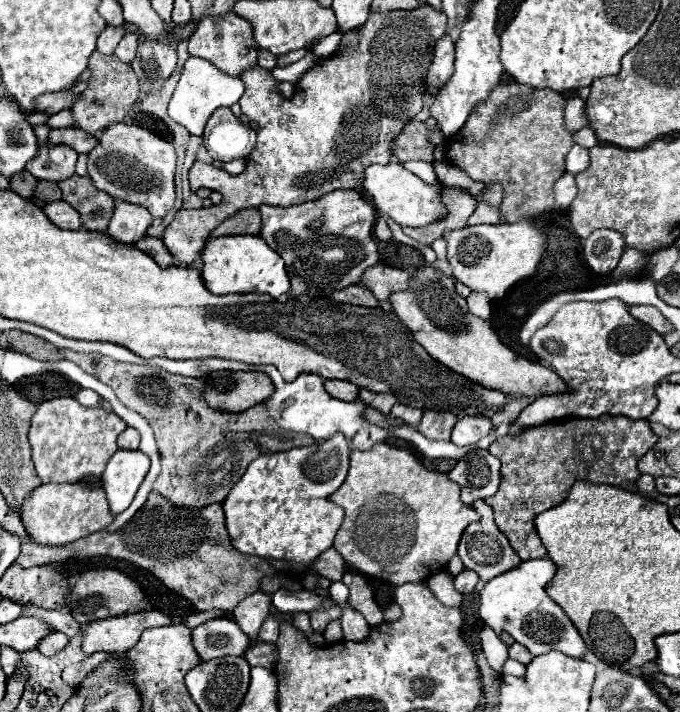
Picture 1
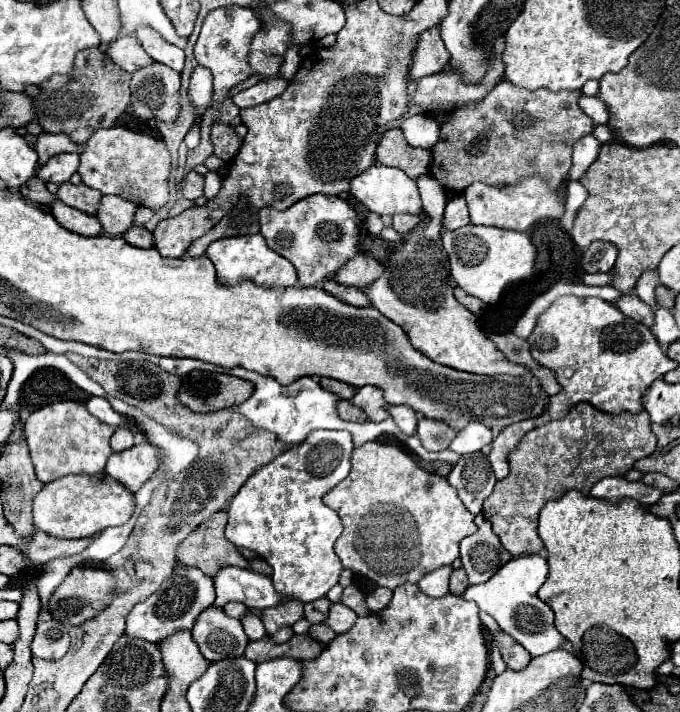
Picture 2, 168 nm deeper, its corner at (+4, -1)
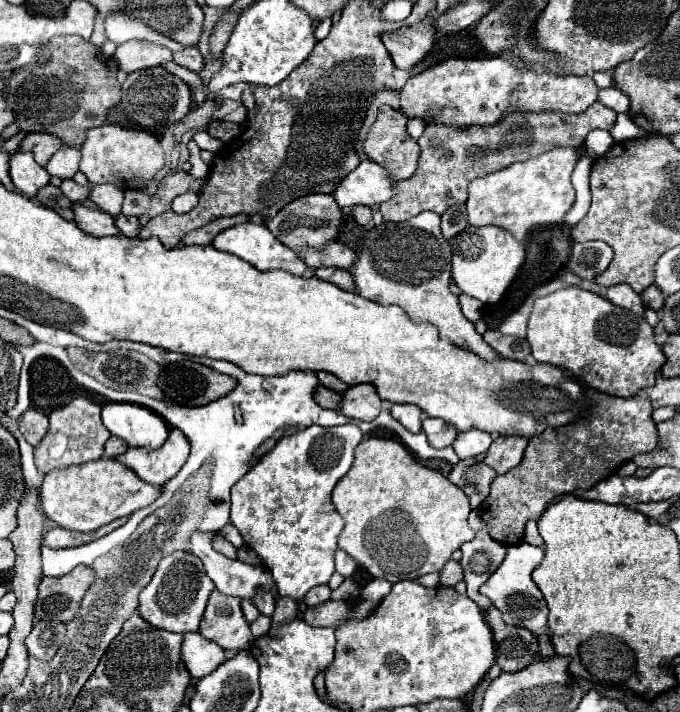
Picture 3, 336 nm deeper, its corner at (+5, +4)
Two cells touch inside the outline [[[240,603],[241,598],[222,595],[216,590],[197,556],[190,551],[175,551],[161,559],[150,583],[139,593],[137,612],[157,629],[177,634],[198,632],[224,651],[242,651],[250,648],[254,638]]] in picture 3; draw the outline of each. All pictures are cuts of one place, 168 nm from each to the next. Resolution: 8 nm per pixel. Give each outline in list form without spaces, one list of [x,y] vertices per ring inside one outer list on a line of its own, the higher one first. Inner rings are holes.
[[[175,551],[161,559],[150,583],[139,593],[137,612],[157,629],[177,634],[198,632],[213,590],[215,584],[207,576],[203,562],[190,551]]]
[[[213,590],[198,633],[207,641],[215,642],[224,651],[248,650],[254,638],[240,603],[242,599],[239,597],[222,595]]]

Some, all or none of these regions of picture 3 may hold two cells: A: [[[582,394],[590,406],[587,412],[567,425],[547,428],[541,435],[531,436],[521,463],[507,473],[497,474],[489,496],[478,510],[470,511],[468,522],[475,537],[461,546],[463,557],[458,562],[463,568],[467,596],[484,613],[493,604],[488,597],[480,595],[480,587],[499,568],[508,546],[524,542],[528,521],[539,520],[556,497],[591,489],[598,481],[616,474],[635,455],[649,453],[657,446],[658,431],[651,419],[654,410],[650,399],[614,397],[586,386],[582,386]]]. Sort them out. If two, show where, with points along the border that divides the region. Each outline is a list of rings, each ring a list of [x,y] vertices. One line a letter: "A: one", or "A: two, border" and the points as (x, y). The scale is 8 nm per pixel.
A: two, border (478, 510), (478, 515), (486, 525), (487, 532), (507, 546)

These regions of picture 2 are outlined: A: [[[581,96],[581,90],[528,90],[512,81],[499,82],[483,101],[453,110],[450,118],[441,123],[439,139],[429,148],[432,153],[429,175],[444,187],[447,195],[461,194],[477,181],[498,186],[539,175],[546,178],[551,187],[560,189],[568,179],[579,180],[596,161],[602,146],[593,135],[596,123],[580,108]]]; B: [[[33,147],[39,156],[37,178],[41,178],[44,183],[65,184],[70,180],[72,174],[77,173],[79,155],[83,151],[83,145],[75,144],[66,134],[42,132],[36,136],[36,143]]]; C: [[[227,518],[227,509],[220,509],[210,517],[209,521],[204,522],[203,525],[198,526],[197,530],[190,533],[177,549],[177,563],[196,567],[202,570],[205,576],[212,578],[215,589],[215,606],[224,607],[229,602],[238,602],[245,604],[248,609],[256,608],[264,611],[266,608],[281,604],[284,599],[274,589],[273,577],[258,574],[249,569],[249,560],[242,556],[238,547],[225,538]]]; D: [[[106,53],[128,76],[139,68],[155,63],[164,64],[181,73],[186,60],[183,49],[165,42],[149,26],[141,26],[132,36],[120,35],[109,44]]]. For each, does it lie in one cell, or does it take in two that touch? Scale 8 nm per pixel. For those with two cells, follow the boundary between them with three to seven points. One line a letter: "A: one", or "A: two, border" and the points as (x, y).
A: two, border (592, 135), (583, 135), (572, 146), (571, 165), (567, 172), (568, 178)
B: two, border (78, 155), (75, 152), (58, 153), (39, 167)
C: two, border (248, 568), (238, 565), (224, 565), (212, 577)
D: two, border (135, 35), (134, 37), (141, 47), (155, 62)

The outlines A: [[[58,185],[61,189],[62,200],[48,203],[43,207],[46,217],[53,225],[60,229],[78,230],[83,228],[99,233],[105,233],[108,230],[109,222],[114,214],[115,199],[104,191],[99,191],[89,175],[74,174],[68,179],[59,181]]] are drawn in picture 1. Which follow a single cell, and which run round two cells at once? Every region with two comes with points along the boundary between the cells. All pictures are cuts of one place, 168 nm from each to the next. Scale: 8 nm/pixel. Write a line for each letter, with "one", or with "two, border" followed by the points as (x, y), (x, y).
A: two, border (62, 200), (67, 202), (79, 214), (81, 227)

